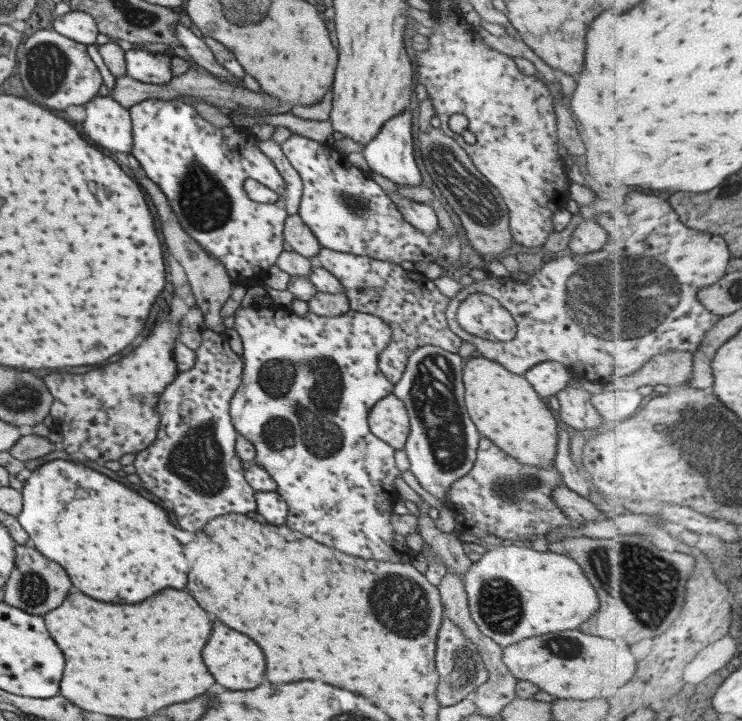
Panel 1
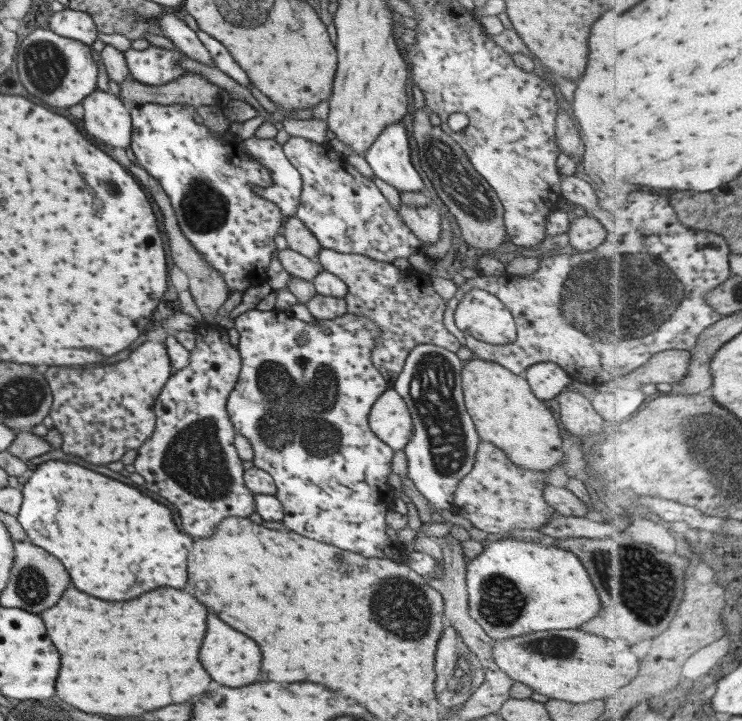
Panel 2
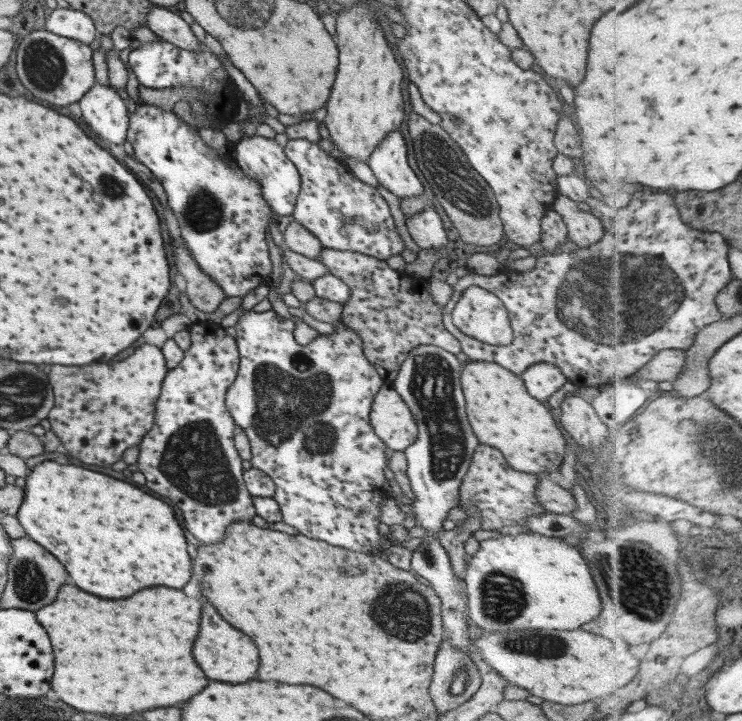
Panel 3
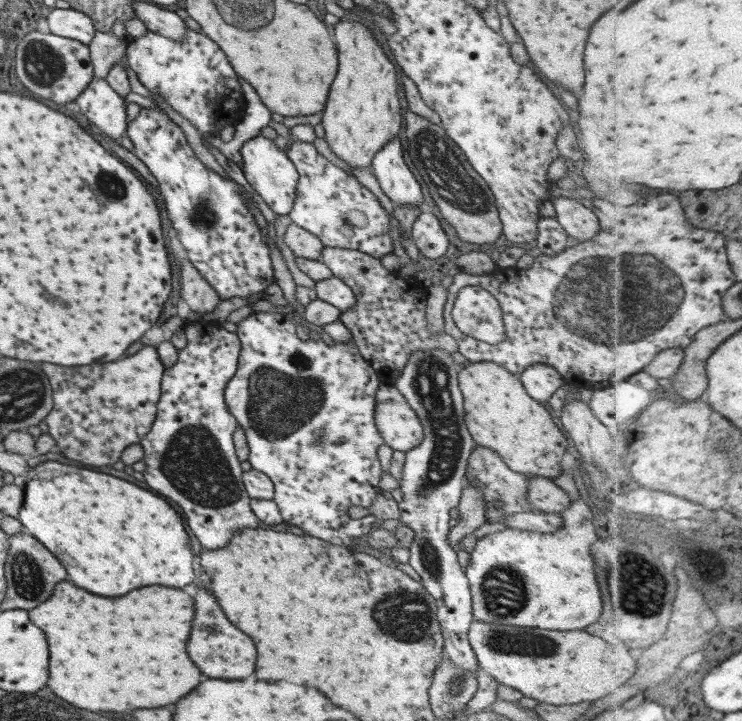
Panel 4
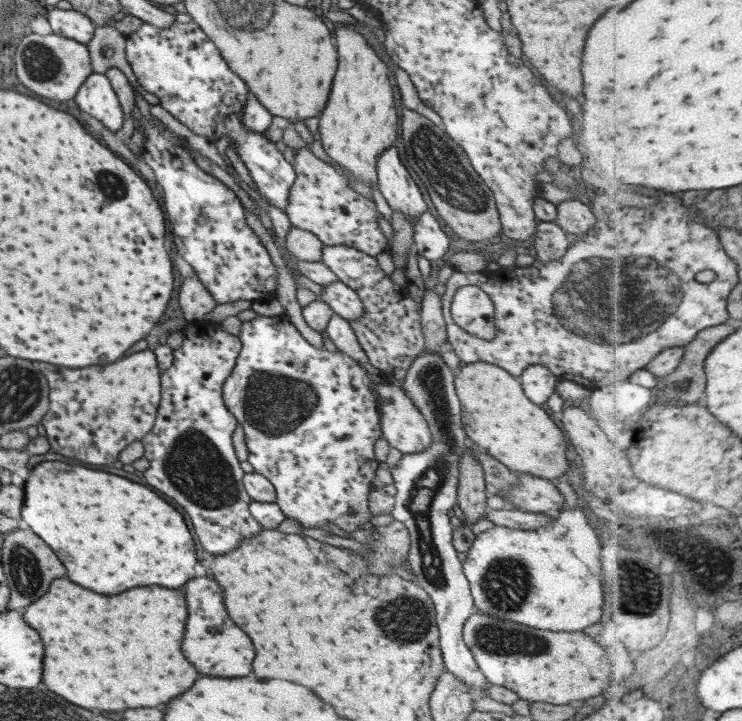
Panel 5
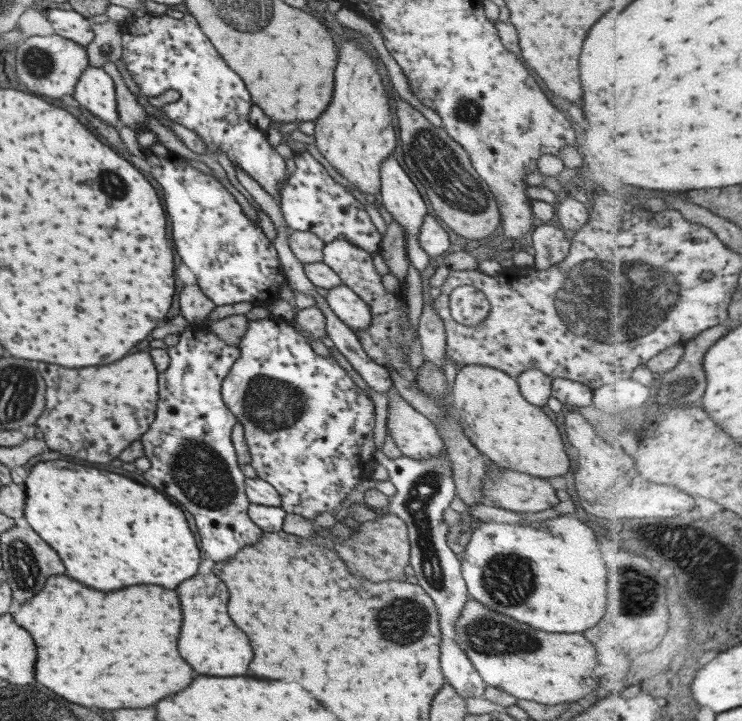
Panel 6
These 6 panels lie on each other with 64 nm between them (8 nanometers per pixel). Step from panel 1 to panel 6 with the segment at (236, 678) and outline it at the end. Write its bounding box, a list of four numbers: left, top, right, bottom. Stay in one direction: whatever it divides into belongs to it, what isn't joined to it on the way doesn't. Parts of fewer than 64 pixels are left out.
[177,573,251,676]

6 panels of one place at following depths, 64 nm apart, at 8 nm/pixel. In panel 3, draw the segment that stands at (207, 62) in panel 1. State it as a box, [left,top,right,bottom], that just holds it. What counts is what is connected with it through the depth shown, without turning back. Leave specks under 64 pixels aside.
[145,5,200,50]

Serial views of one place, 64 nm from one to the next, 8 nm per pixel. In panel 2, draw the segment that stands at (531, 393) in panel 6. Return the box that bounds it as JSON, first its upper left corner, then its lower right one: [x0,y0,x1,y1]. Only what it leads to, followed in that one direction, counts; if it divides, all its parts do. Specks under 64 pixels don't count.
[522,363,571,401]

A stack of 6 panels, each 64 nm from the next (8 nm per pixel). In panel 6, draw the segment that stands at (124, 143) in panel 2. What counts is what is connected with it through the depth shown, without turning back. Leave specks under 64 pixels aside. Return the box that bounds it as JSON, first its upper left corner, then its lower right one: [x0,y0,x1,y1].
[73,64,118,127]

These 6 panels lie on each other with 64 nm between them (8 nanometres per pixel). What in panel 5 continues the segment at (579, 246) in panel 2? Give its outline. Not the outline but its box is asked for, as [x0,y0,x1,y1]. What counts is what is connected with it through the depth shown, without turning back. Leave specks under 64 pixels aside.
[553,199,596,238]

